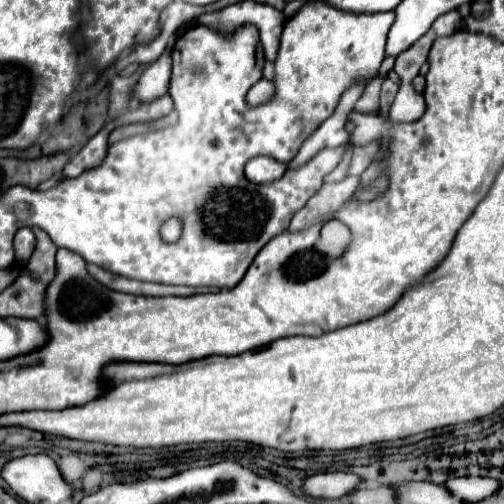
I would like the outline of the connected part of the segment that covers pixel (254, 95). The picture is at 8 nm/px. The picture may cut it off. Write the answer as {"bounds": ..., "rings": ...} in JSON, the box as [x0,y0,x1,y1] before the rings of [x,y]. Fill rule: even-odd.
{"bounds":[247,80,275,106],"rings":[[[259,80],[251,90],[249,90],[249,94],[247,94],[247,104],[251,106],[259,106],[259,104],[265,104],[265,102],[269,102],[271,98],[273,98],[273,92],[275,88],[273,88],[273,82],[269,82],[269,80]]]}

